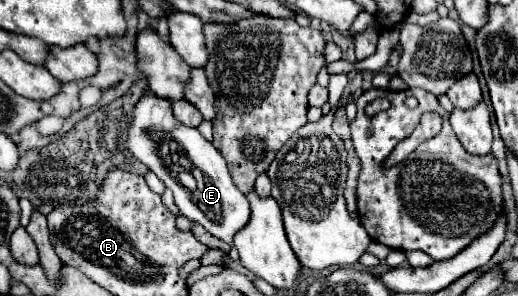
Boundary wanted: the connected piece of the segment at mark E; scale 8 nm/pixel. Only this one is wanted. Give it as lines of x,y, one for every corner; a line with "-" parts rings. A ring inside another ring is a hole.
146,94
138,102
128,132
128,148
174,192
180,214
202,224
212,236
232,244
234,234
248,224
248,198
234,186
226,160
196,128
182,126
174,118
168,100

